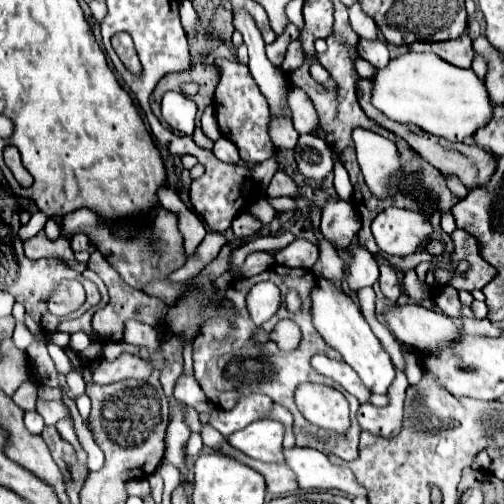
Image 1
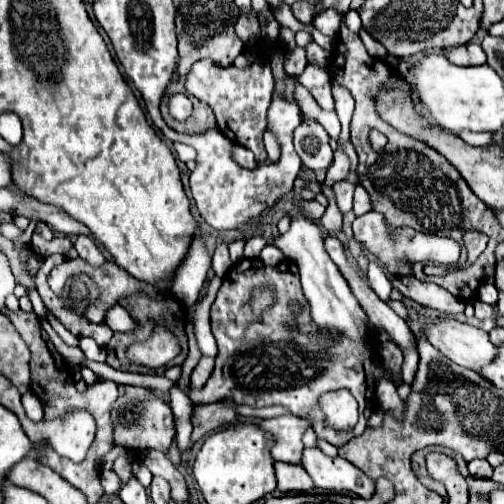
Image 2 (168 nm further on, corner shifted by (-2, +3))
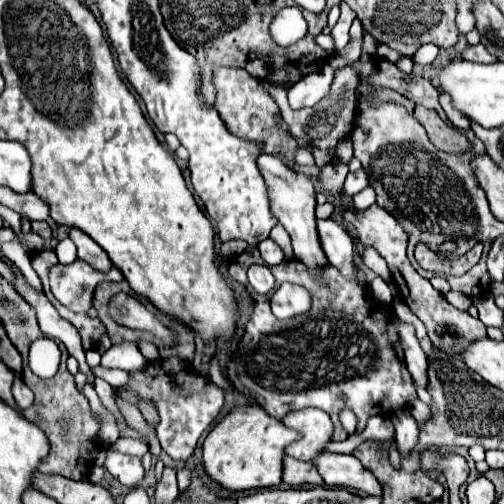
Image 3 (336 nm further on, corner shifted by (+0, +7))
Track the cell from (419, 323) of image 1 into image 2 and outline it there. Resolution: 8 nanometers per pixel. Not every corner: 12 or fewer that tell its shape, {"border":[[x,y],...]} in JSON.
{"border":[[432,319],[426,337],[448,359],[474,371],[498,353],[486,331]]}

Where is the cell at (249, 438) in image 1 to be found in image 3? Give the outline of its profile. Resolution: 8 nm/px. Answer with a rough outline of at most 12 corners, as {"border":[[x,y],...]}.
{"border":[[314,407],[284,415],[282,423],[300,433],[284,449],[312,461],[332,435],[328,413]]}

